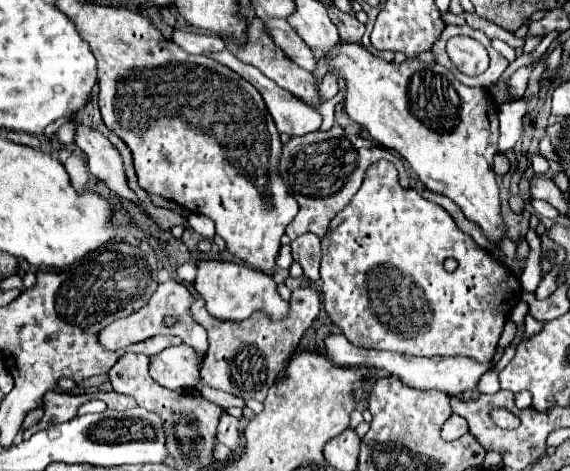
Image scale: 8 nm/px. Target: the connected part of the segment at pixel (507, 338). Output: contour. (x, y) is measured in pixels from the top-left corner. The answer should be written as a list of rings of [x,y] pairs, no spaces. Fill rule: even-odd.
[[[507,319],[503,329],[503,333],[498,342],[498,346],[503,349],[506,348],[514,339],[516,332],[517,325],[510,319]]]

